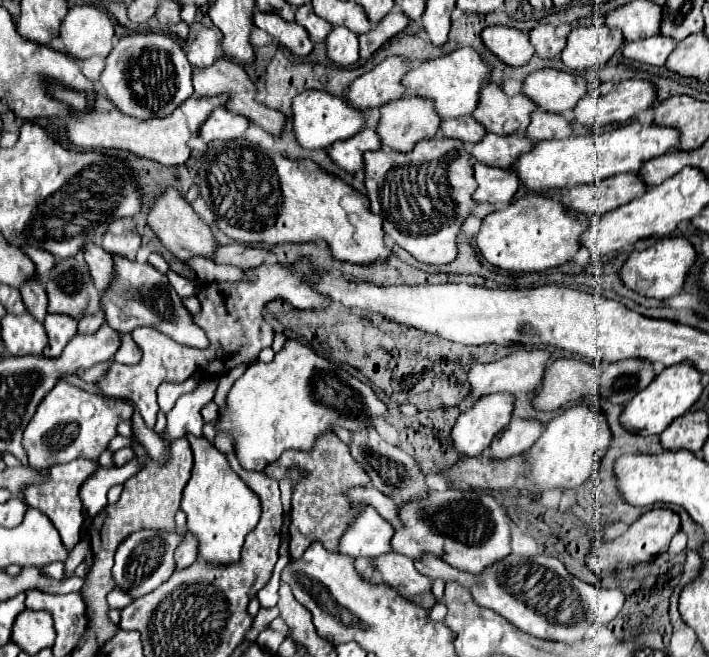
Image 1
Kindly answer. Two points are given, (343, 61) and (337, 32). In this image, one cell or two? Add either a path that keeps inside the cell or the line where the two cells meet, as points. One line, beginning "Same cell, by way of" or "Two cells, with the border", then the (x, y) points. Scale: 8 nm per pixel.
Same cell, by way of (338, 56), (340, 49)

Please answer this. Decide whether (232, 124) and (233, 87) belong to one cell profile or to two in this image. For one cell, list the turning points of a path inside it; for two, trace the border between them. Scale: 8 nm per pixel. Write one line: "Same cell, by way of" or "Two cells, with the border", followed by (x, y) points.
Two cells, with the border (224, 106), (228, 111), (232, 111), (232, 113), (241, 115), (243, 118), (249, 119), (251, 124)

